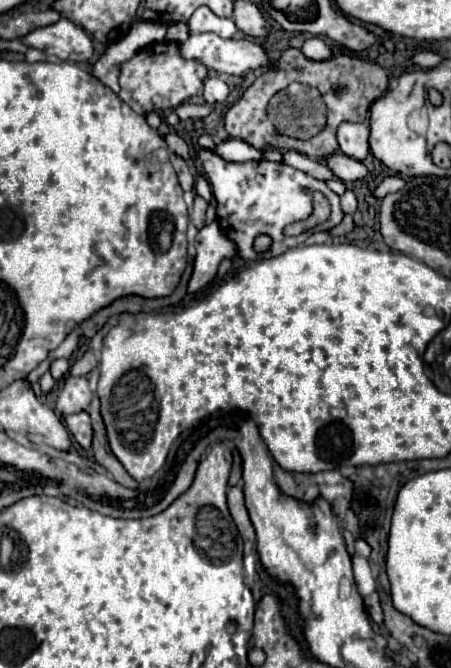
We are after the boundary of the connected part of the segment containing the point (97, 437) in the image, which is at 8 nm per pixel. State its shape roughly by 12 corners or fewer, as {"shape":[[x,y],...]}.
{"shape":[[94,420],[92,452],[118,484],[138,482],[112,454],[102,420]]}

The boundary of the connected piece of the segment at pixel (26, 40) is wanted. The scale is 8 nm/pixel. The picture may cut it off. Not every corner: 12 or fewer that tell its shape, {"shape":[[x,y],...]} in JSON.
{"shape":[[66,18],[32,30],[22,44],[46,56],[86,62],[94,52],[84,28]]}

